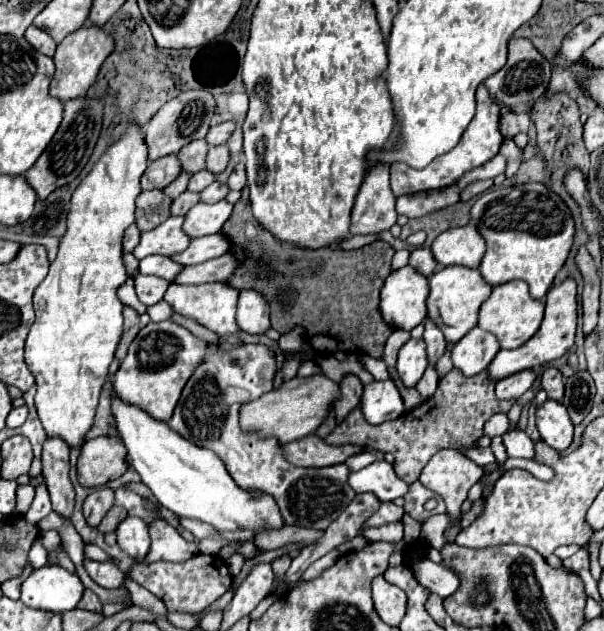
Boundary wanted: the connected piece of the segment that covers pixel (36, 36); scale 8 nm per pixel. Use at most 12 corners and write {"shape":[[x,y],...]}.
{"shape":[[31,25],[27,39],[39,53],[53,57],[55,43],[43,29]]}

